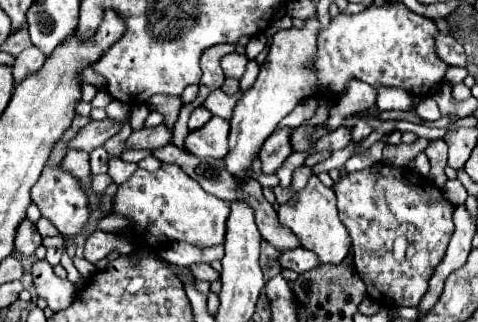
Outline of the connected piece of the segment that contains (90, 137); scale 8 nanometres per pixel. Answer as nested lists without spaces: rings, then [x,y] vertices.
[[[103,119],[103,121],[89,121],[77,135],[75,139],[69,141],[67,149],[79,149],[85,153],[91,153],[93,149],[101,147],[107,139],[111,139],[113,135],[119,133],[119,125],[113,123],[111,119]]]

